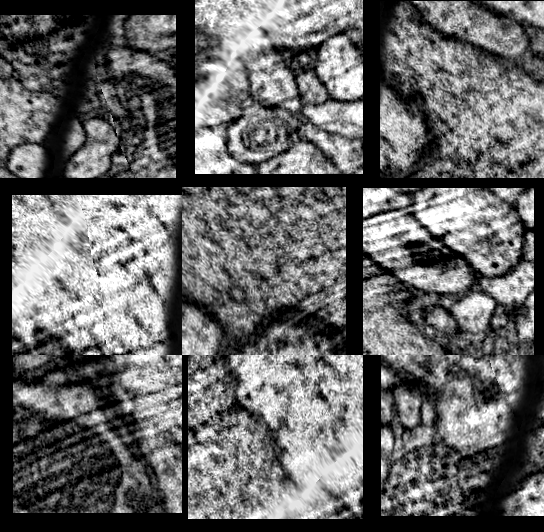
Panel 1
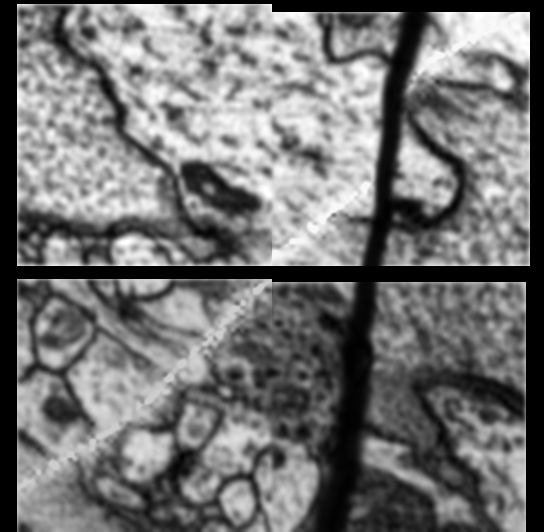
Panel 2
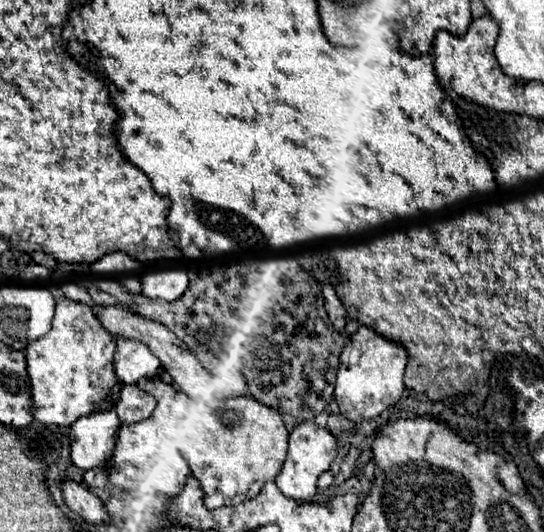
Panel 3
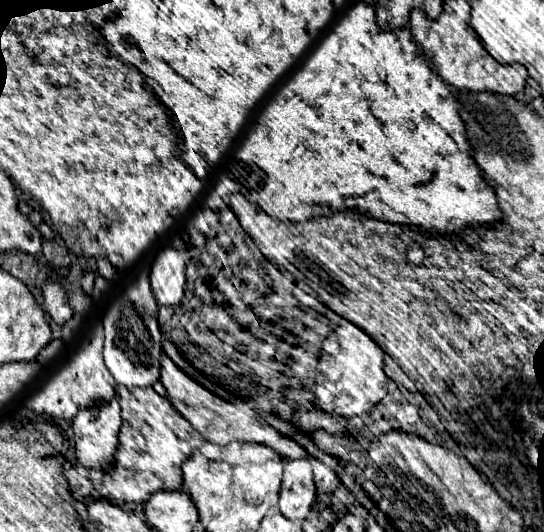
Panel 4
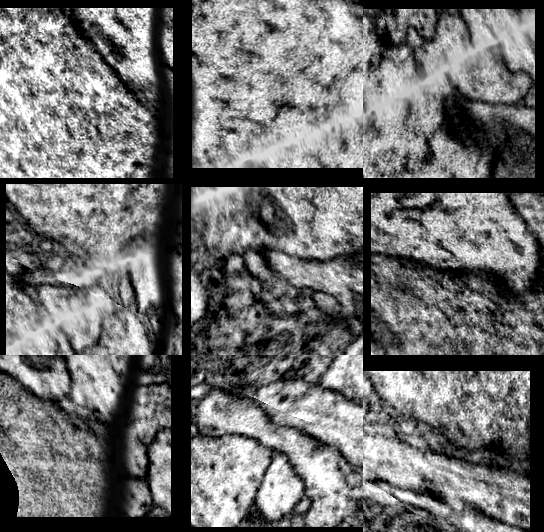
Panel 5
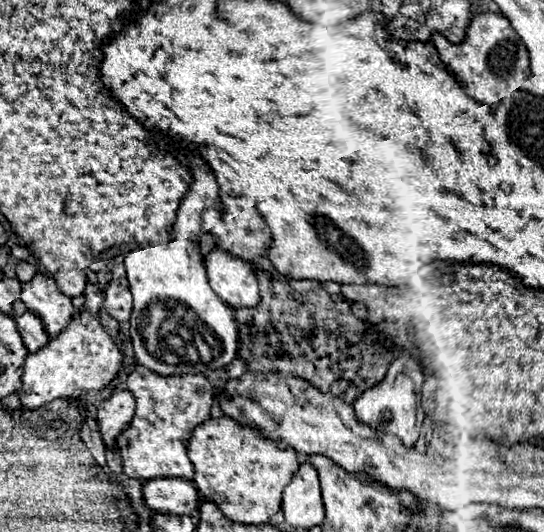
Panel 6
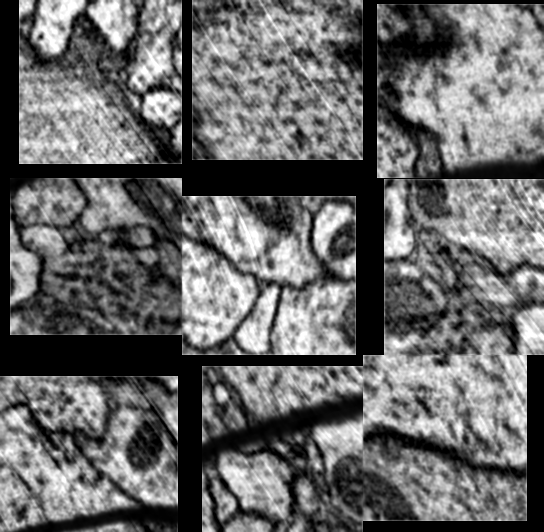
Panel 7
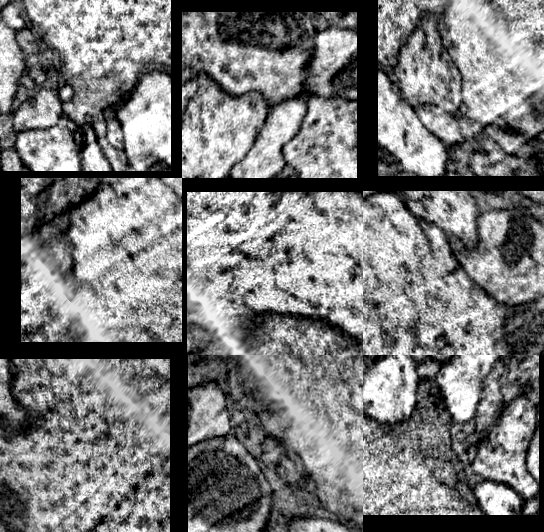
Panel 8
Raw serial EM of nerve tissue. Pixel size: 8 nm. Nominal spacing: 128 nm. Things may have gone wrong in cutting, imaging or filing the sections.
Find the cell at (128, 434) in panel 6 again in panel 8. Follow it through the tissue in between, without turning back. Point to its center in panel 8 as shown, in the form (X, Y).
(502, 454)

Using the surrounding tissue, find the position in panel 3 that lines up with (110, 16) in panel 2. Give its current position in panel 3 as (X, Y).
(91, 19)

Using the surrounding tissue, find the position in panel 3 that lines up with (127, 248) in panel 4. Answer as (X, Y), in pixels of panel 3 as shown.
(85, 252)

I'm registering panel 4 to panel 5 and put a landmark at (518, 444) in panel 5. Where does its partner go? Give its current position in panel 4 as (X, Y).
(521, 421)

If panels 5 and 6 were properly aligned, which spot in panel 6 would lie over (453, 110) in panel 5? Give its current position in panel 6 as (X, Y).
(512, 105)

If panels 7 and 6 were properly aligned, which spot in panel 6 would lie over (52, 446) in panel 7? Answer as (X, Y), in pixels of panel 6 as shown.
(413, 60)

